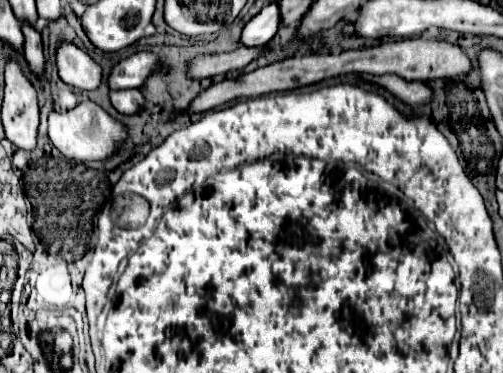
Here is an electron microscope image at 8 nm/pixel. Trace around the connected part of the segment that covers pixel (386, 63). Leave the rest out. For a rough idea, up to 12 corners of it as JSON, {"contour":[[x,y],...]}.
{"contour":[[394,40],[294,56],[204,90],[190,112],[302,88],[340,74],[458,78],[460,46]]}

